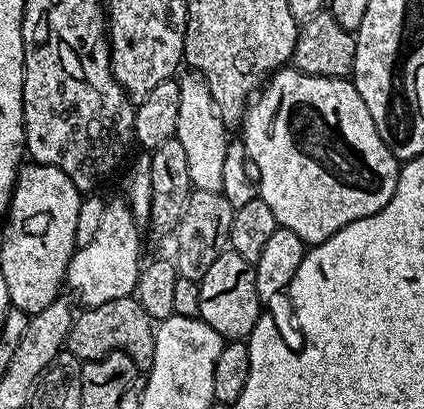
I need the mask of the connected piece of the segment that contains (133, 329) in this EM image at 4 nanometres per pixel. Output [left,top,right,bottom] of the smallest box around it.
[65,296,155,370]

